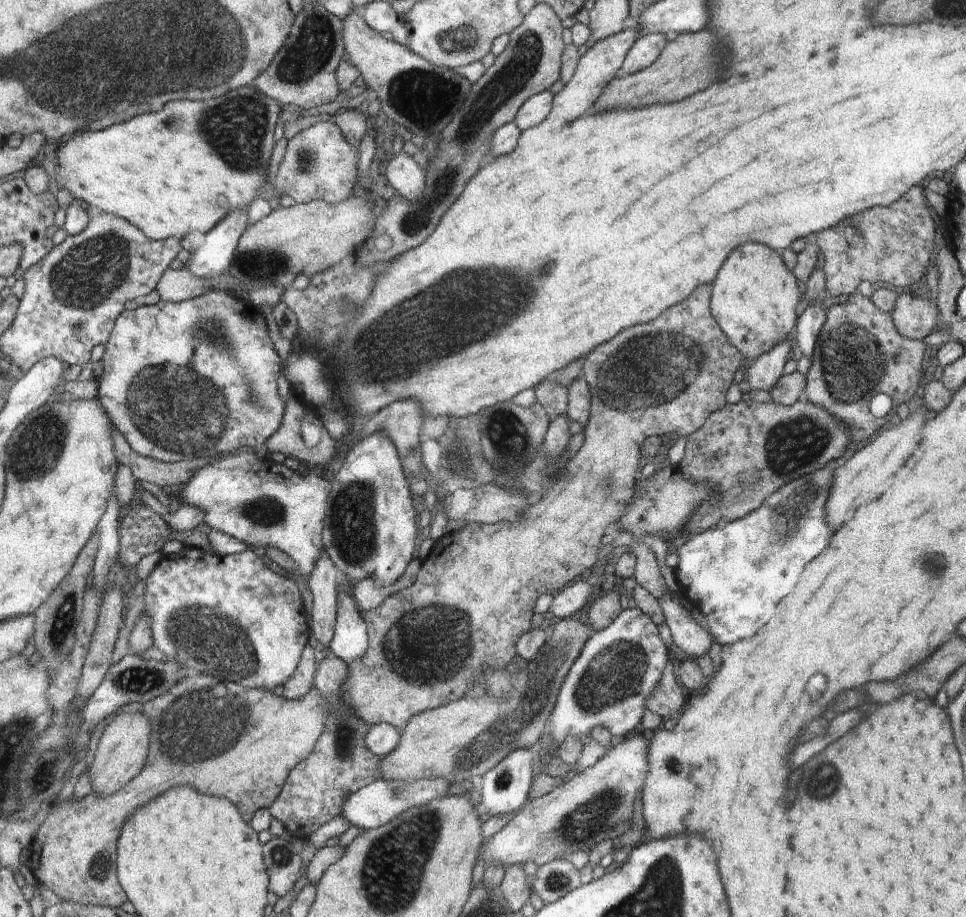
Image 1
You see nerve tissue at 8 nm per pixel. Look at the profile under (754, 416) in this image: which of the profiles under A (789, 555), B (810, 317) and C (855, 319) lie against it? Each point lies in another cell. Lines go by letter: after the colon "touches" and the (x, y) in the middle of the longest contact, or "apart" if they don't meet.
A: touches (766, 499)
B: apart
C: touches (831, 413)

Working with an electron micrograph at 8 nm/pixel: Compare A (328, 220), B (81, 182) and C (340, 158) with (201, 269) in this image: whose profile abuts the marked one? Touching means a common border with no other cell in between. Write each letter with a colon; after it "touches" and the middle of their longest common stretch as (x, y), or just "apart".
A: touches (234, 250)
B: touches (225, 217)
C: apart

